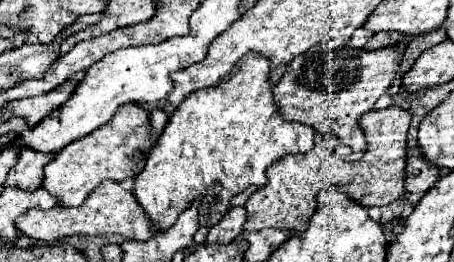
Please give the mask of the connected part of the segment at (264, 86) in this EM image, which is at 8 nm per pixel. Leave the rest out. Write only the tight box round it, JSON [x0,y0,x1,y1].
[134,53,314,229]

